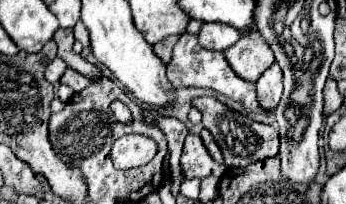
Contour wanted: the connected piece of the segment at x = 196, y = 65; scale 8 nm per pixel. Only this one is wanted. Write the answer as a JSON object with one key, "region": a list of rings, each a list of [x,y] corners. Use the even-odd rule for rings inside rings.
{"region":[[[181,35],[181,39],[177,41],[175,49],[173,49],[173,59],[171,63],[167,65],[167,77],[171,81],[171,85],[175,89],[179,87],[207,87],[207,89],[213,89],[225,97],[231,97],[235,101],[241,101],[245,105],[247,111],[253,111],[253,113],[265,113],[259,103],[257,103],[257,95],[255,95],[255,83],[247,83],[243,79],[239,79],[223,53],[219,51],[207,51],[203,47],[199,47],[197,43],[197,37],[195,35]]]}

